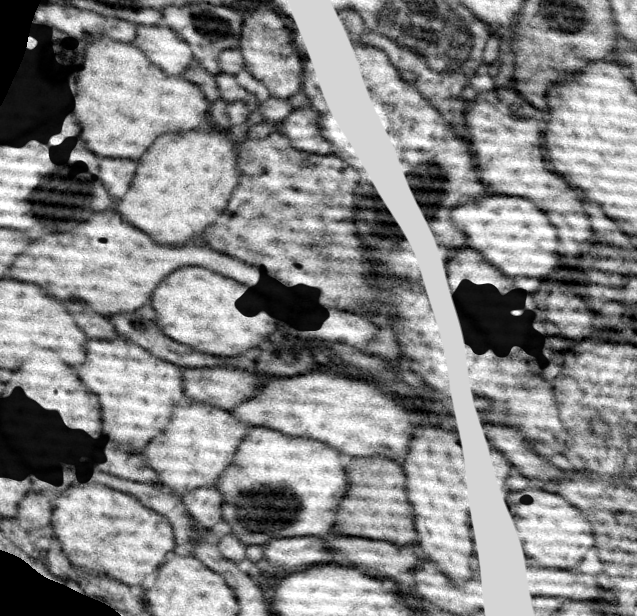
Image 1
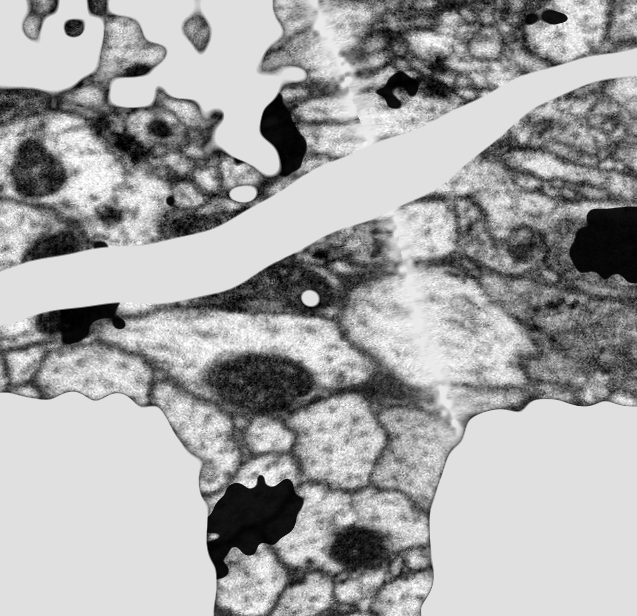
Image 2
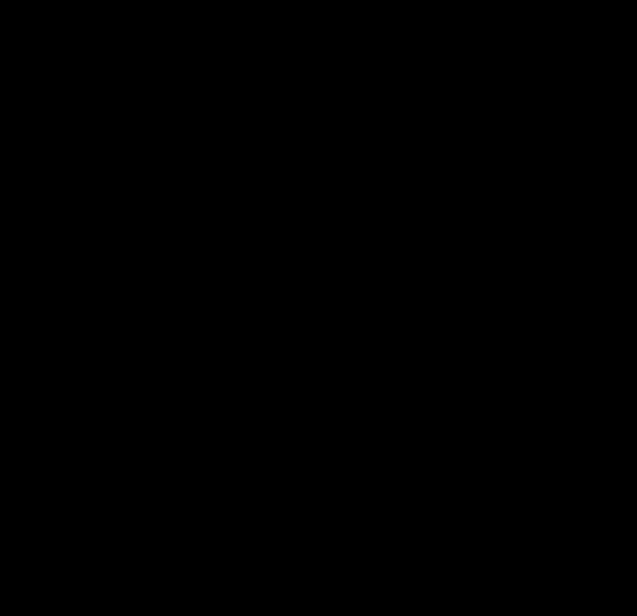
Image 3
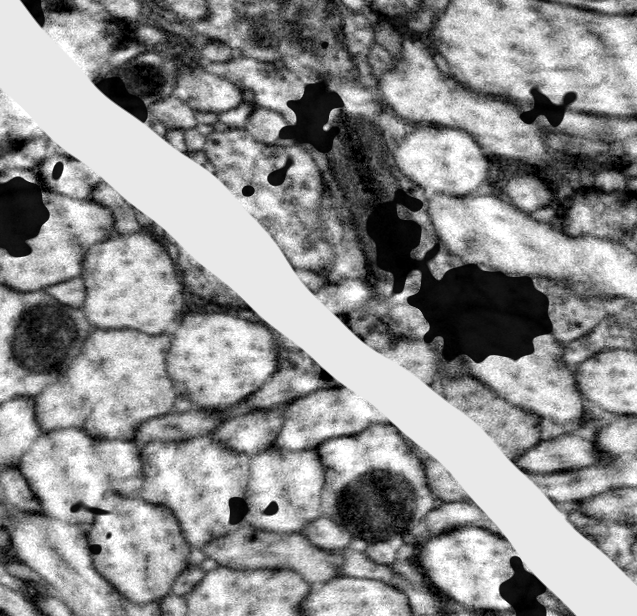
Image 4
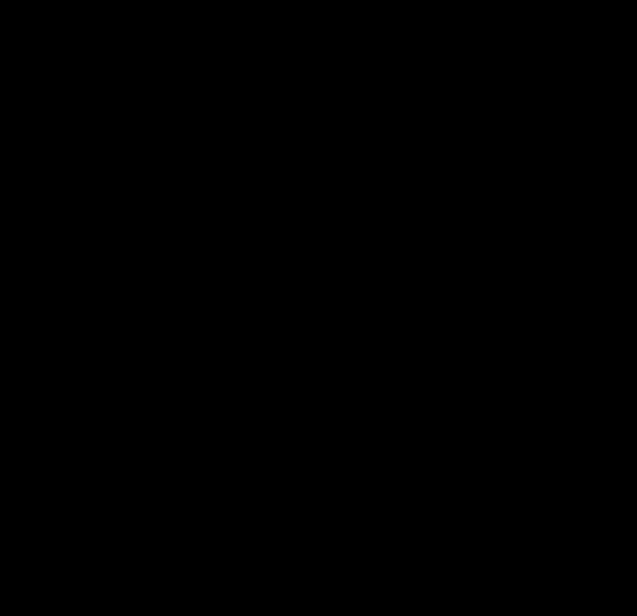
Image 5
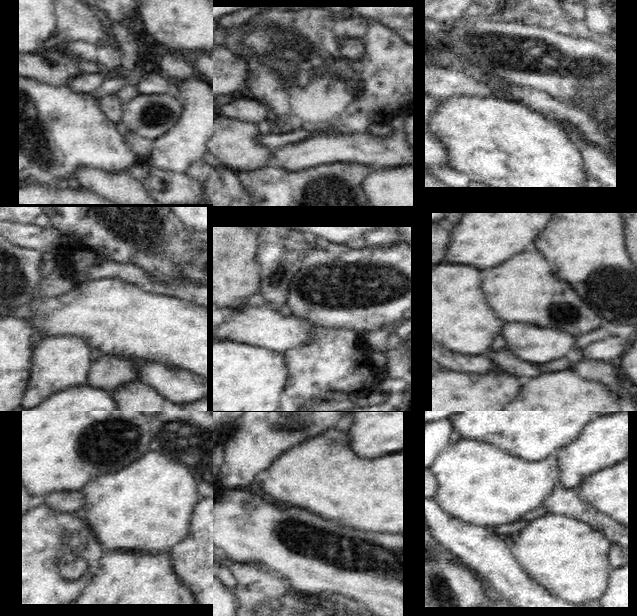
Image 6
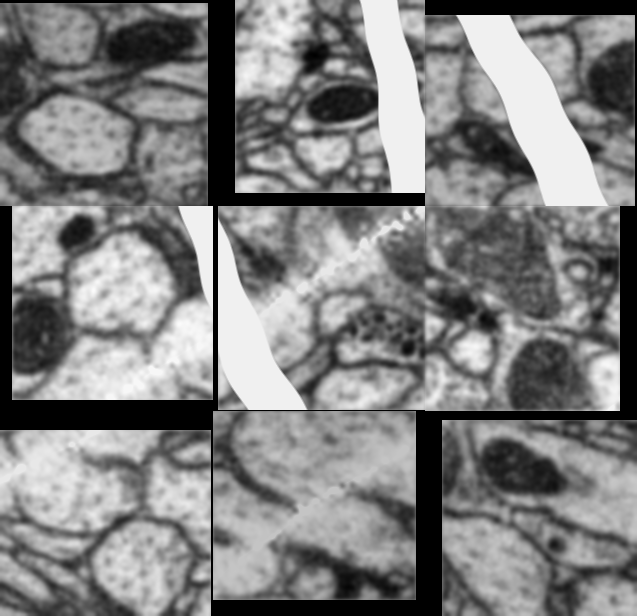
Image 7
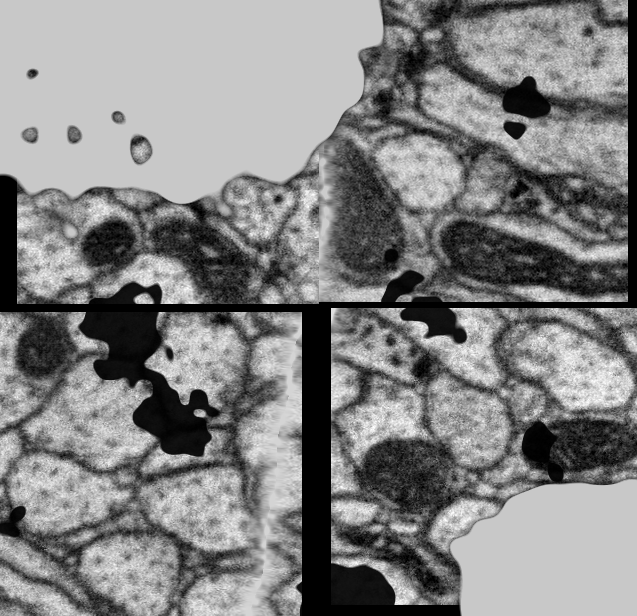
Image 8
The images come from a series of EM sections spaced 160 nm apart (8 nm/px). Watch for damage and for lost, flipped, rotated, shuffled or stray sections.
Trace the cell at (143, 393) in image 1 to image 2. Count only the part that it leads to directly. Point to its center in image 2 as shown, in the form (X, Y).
(241, 576)

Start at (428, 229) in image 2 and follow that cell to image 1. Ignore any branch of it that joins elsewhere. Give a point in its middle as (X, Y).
(508, 230)

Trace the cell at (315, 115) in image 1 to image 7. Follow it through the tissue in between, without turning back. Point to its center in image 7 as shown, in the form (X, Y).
(473, 351)

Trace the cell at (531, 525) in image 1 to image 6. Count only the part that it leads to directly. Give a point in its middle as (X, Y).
(507, 145)

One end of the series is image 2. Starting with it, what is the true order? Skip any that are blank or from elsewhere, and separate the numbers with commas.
2, 6, 8, 7, 4, 1

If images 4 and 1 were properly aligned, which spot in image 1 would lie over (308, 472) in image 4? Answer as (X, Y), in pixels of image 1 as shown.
(220, 448)

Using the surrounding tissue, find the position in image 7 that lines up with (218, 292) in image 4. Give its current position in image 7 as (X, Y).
(255, 268)

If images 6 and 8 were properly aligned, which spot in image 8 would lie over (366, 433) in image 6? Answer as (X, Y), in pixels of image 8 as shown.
(592, 6)

